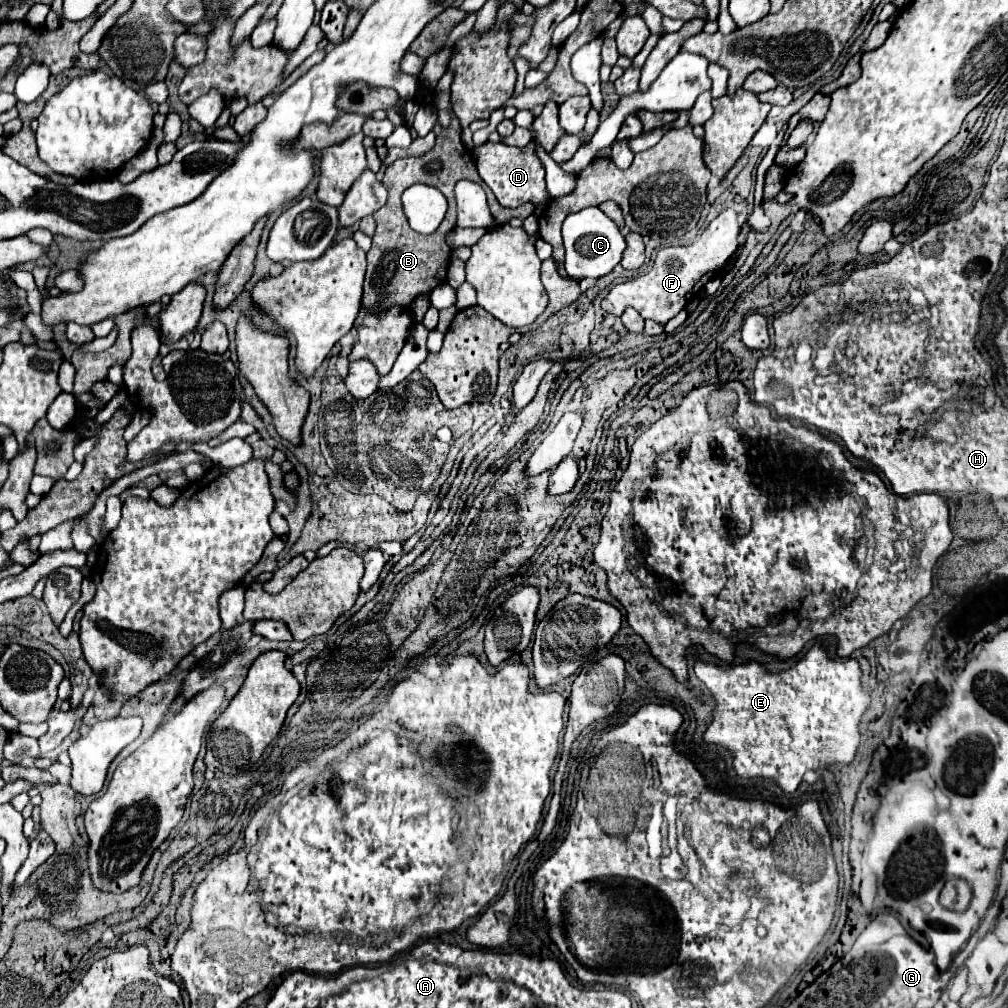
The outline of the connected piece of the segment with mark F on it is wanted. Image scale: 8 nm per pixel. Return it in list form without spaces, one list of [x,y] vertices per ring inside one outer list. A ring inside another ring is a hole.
[[[733,208],[723,210],[699,236],[689,246],[669,246],[661,248],[657,252],[657,258],[653,262],[653,268],[647,274],[641,274],[639,278],[615,284],[609,294],[603,298],[601,306],[605,312],[621,316],[627,306],[633,306],[643,318],[651,318],[655,322],[665,324],[669,318],[673,318],[693,294],[697,294],[715,274],[721,270],[721,266],[729,260],[729,256],[737,250],[739,246],[739,232],[741,232],[741,222],[739,214]]]

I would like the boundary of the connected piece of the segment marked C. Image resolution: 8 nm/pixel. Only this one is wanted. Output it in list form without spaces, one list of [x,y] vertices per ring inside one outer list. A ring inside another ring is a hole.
[[[583,208],[565,218],[563,222],[563,242],[565,242],[565,270],[573,280],[601,278],[609,274],[623,256],[625,240],[613,220],[609,220],[599,208]]]

